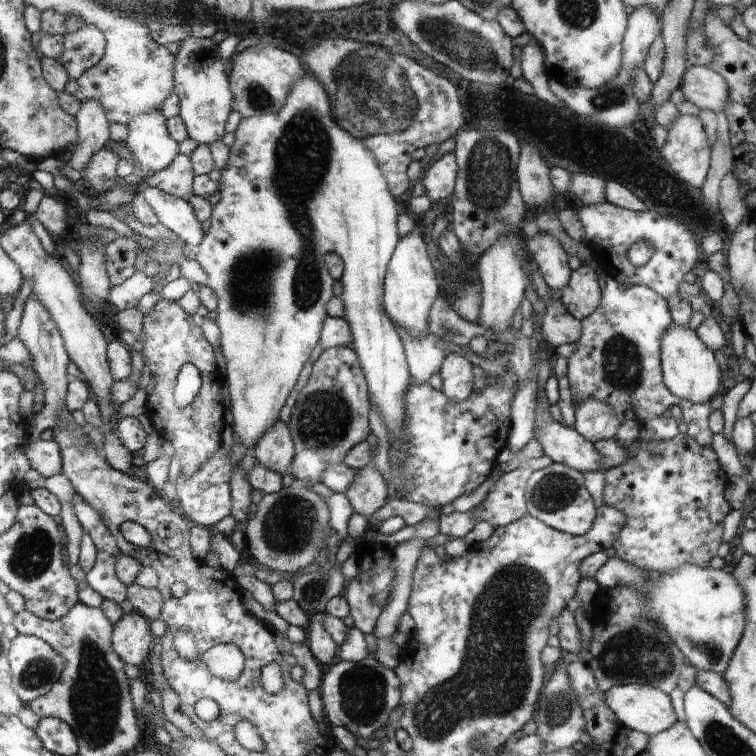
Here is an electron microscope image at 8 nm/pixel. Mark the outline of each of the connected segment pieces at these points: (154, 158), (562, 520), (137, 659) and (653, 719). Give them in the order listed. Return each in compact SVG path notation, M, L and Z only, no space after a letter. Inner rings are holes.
M139 114L134 119L127 122L128 136L126 137L125 146L133 155L134 162L141 165L140 176L148 177L149 172L156 174L171 166L178 158L178 142L167 131L166 119L163 114Z
M552 463L534 472L526 488L527 512L530 516L572 536L586 534L595 523L597 509L593 498L583 473L560 463Z
M132 611L129 614L124 613L114 627L111 641L115 651L129 665L140 666L150 654L152 644L148 620L142 618L140 613Z
M626 684L610 688L604 694L604 700L608 708L616 714L616 718L625 724L627 728L638 730L642 734L654 736L664 730L668 730L677 722L674 707L670 701L670 695L663 689L653 687L652 685Z

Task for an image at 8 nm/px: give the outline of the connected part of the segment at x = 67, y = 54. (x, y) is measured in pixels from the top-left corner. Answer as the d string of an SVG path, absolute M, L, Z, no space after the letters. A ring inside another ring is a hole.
M86 25L64 36L64 52L60 56L69 80L78 80L86 70L96 66L105 53L105 36L94 25Z

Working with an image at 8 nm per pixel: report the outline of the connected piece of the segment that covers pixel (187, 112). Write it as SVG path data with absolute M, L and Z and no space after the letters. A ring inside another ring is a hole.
M191 34L182 40L175 56L175 92L179 98L179 115L192 140L212 144L224 136L224 126L232 110L232 92L224 74L226 62L218 58L218 44L212 38Z

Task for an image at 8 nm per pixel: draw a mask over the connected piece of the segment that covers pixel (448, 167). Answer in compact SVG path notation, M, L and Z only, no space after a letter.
M453 151L443 154L432 166L426 168L420 178L431 202L448 198L454 190L454 180L456 180L454 155Z

